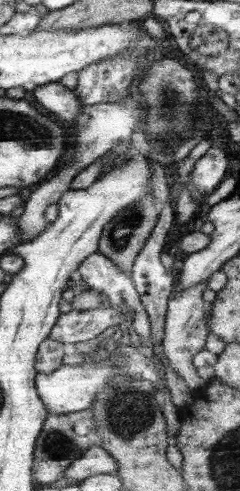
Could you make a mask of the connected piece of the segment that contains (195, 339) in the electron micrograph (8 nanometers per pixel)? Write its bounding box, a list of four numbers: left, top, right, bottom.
[162,280,211,389]

